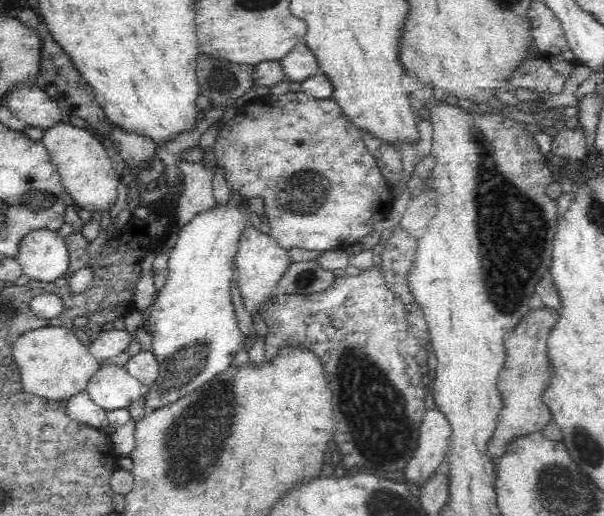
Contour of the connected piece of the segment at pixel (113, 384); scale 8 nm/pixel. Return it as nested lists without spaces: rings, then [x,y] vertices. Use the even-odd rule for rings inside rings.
[[[103,363],[88,381],[86,392],[94,403],[111,411],[130,406],[144,395],[144,388],[125,366]]]

